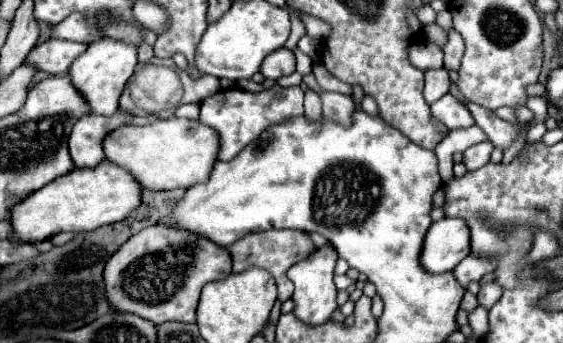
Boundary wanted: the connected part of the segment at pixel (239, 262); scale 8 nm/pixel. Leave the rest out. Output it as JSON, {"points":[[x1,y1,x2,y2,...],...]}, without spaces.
{"points":[[264,230,264,232,250,232,244,238,236,240,236,244,232,244,228,248,228,252,232,256,232,270,234,272,246,270,252,264,270,270,270,274,274,276,276,286,278,286,278,298,284,302,294,292,294,284,286,276,288,268,300,262,302,258,306,258,312,252,312,248,314,248,314,244,306,232,300,232,300,230,294,230,294,232,292,230]]}

